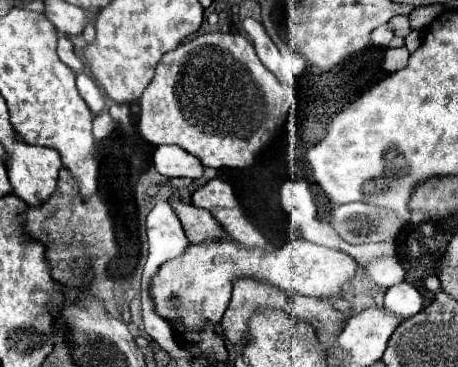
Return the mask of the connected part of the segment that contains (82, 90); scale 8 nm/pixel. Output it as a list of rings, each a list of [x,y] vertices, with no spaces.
[[[77,73],[77,89],[79,95],[85,99],[85,103],[89,105],[91,113],[101,113],[105,107],[105,95],[101,93],[101,89],[95,85],[95,81],[91,77],[87,77],[85,73]]]

